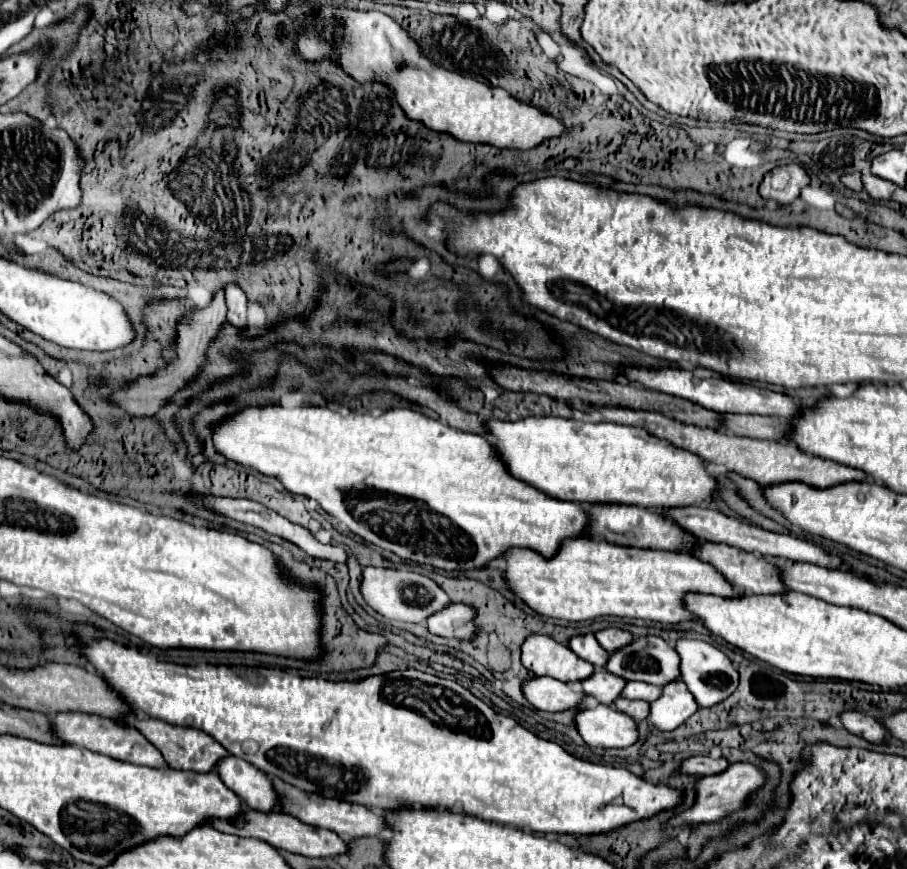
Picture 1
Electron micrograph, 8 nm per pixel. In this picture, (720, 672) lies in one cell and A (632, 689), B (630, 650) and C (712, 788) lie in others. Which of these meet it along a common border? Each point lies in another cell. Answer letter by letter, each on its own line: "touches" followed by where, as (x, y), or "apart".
A: apart
B: touches (678, 661)
C: apart

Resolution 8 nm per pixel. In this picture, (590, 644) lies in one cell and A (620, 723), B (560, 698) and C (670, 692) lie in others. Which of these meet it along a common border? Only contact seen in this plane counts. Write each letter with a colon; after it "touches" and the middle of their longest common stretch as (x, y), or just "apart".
A: apart
B: apart
C: apart

